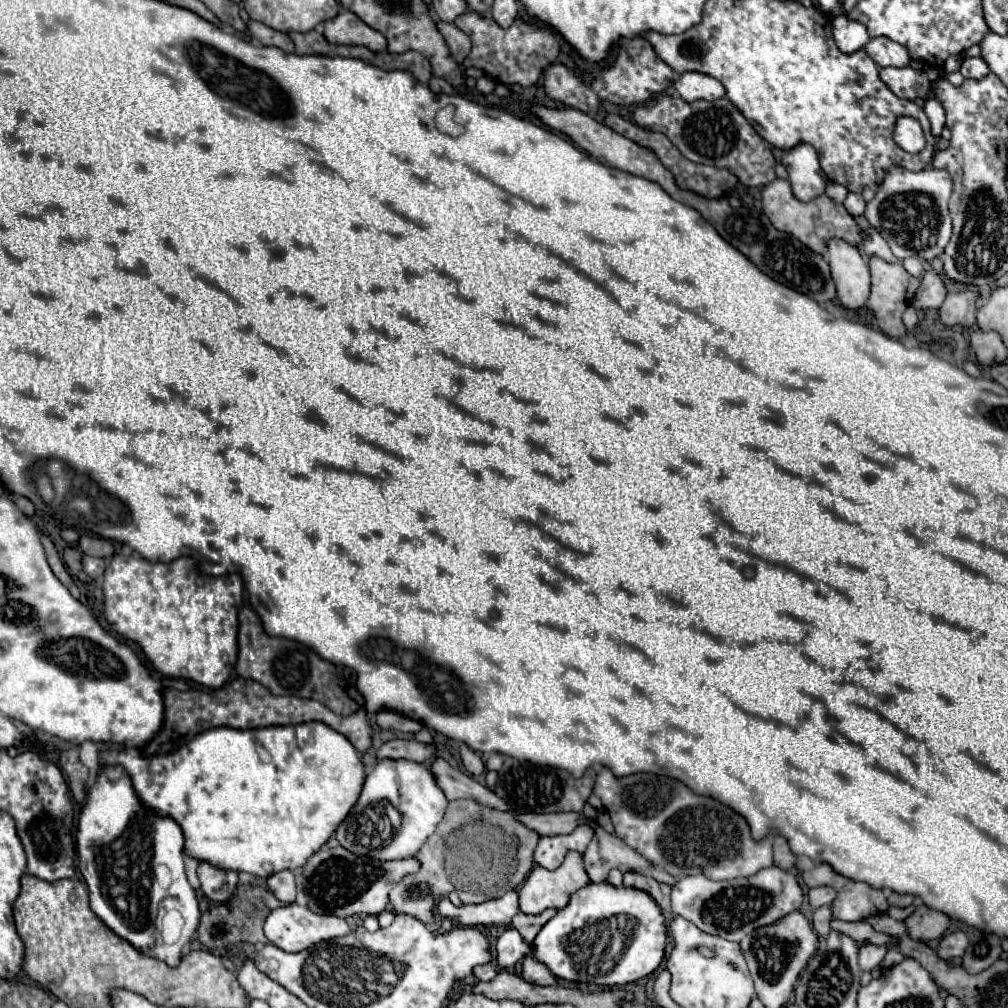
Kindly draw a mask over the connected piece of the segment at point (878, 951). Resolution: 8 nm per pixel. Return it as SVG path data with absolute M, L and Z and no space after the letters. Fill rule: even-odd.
M862 943L860 945L860 969L872 971L882 965L886 957L888 947L886 945L874 945L874 943Z

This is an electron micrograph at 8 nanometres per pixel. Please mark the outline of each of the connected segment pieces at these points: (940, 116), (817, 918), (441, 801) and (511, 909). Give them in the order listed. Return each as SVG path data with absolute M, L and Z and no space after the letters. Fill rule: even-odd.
M934 97L926 99L926 105L924 105L924 111L932 123L932 135L940 135L942 129L944 129L944 109L940 107L940 101L936 101Z
M824 905L824 907L818 907L814 911L814 917L812 917L812 923L814 923L814 929L820 937L826 937L830 933L830 925L828 925L828 911L830 907Z
M382 759L366 775L362 797L338 827L336 839L342 847L356 855L368 855L380 861L404 859L420 851L428 835L432 835L436 825L442 821L446 807L448 799L438 787L436 777L428 765L408 759ZM386 801L400 811L402 827L398 831L394 831L390 817L386 815Z
M508 891L500 899L484 901L478 905L454 905L448 897L436 903L436 913L440 917L452 919L454 925L476 927L476 925L510 925L510 919L518 913L518 893Z

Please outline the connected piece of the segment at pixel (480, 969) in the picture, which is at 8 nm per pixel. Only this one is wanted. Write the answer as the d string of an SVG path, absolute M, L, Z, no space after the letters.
M487 963L484 965L476 966L473 969L473 975L480 981L488 982L494 979L498 974L498 969L494 963Z

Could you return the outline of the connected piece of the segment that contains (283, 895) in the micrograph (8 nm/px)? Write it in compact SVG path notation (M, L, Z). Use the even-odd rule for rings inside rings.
M280 871L268 877L270 891L282 901L292 903L296 901L296 889L294 889L294 873L292 871Z

